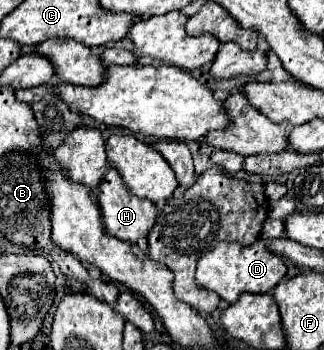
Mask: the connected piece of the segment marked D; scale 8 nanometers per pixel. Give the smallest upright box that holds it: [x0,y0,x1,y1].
[197,239,287,303]

